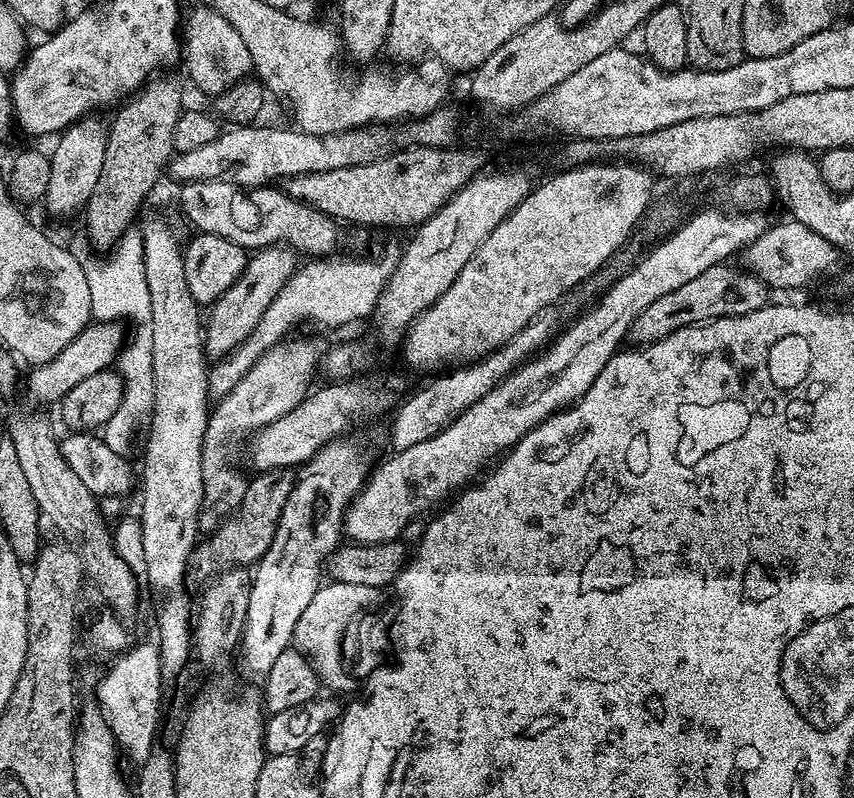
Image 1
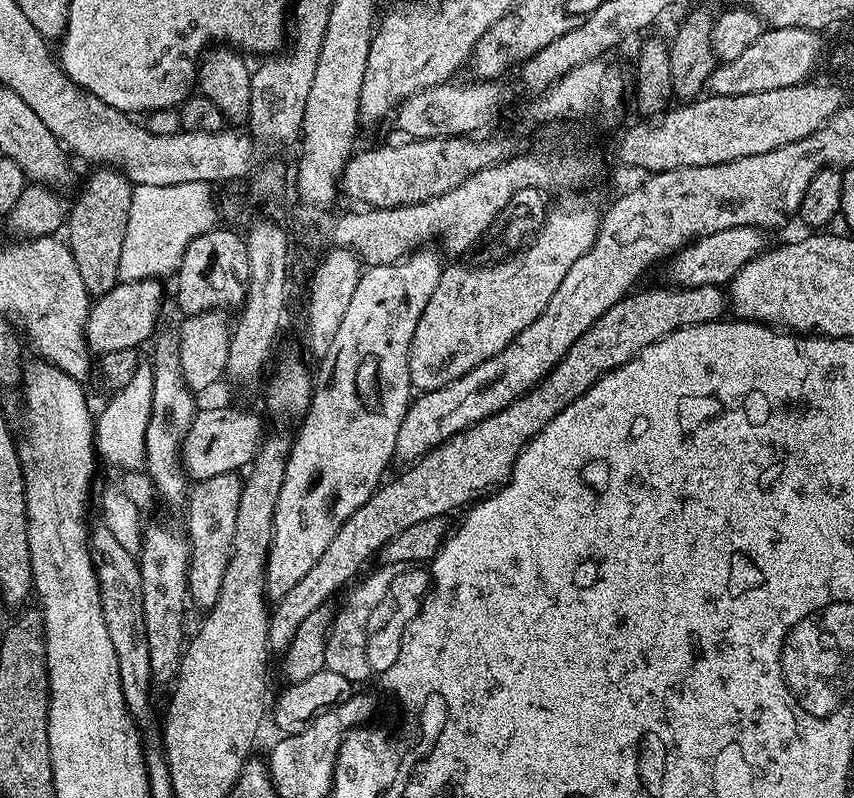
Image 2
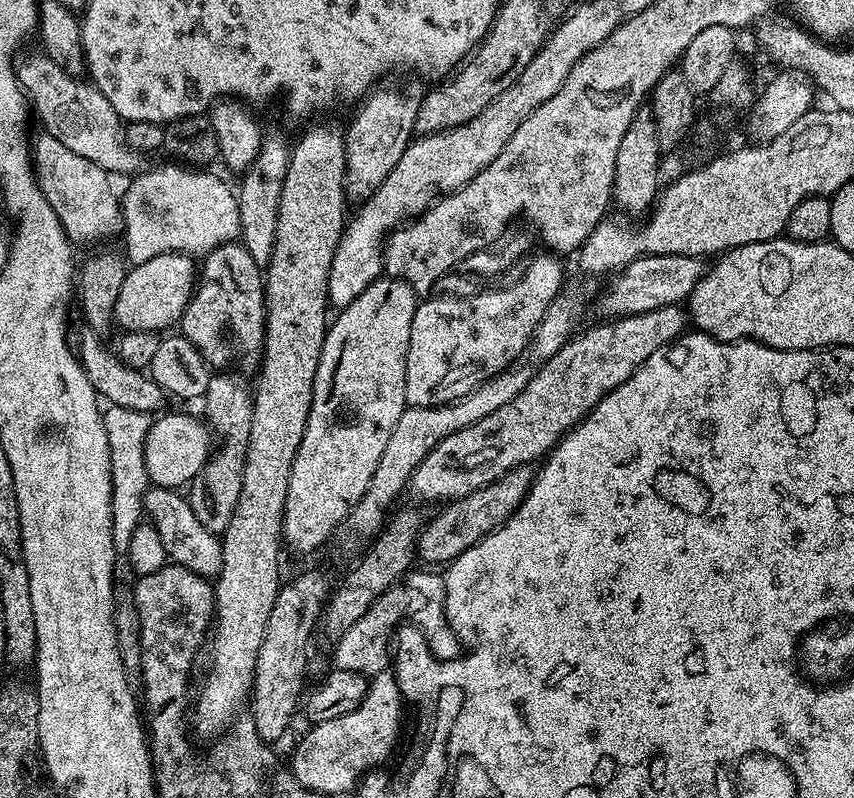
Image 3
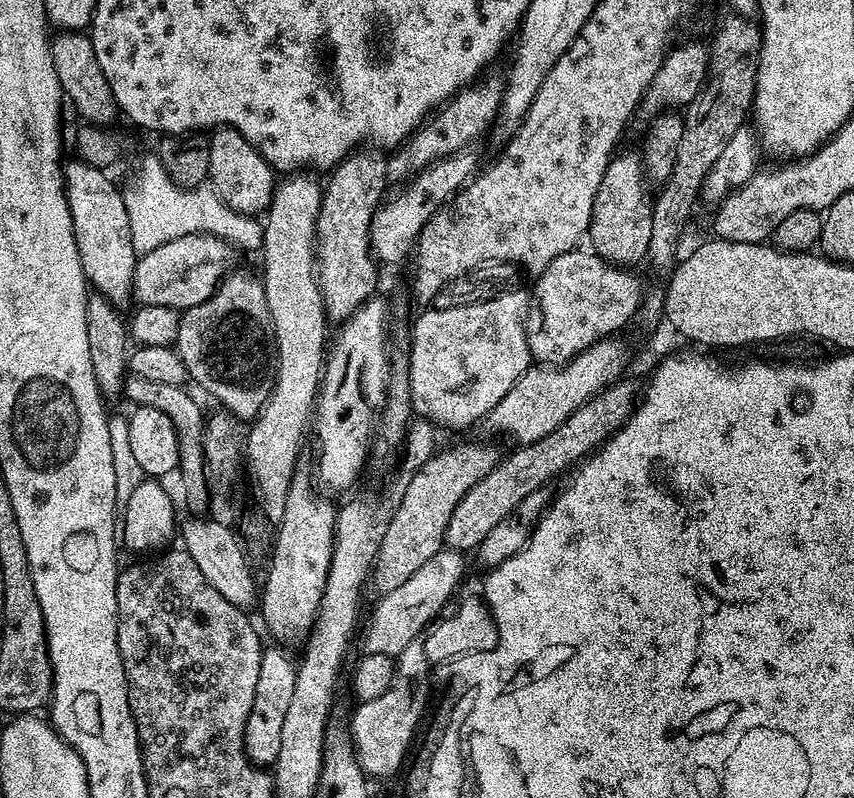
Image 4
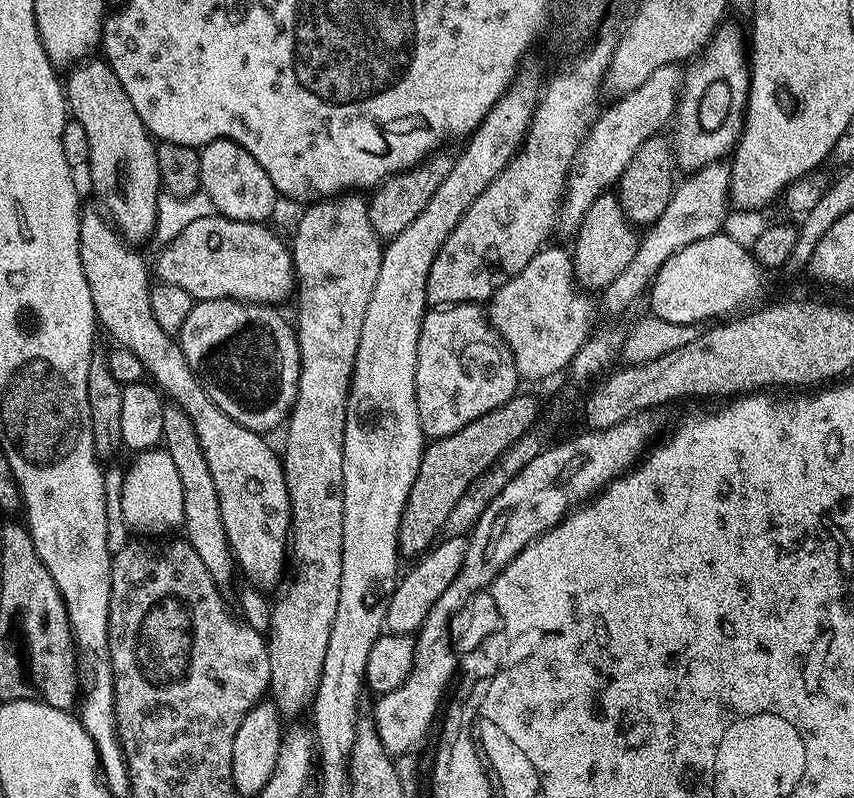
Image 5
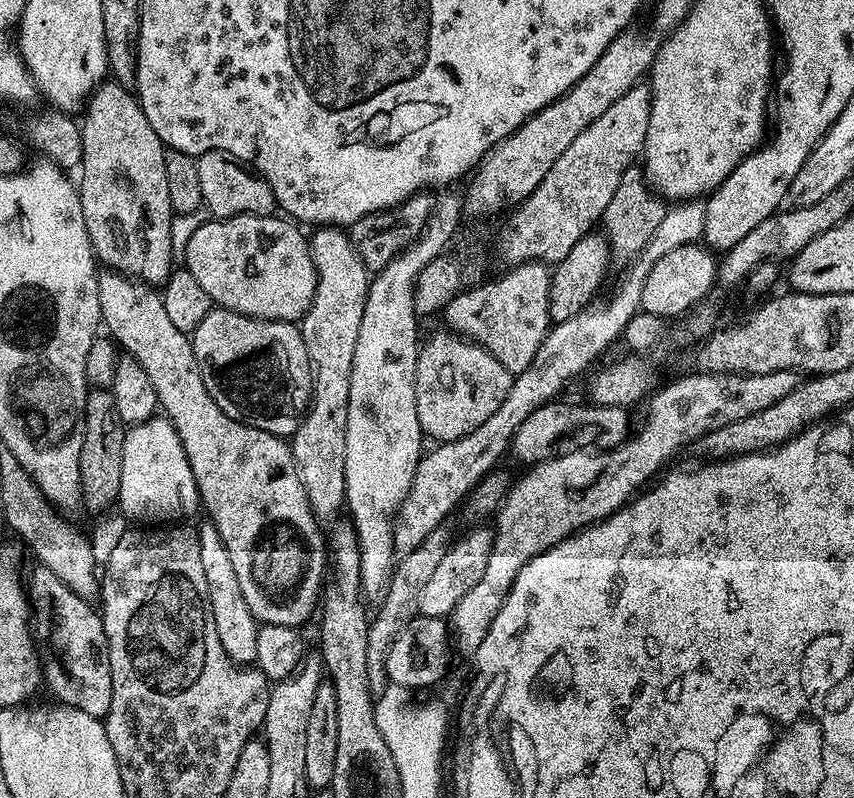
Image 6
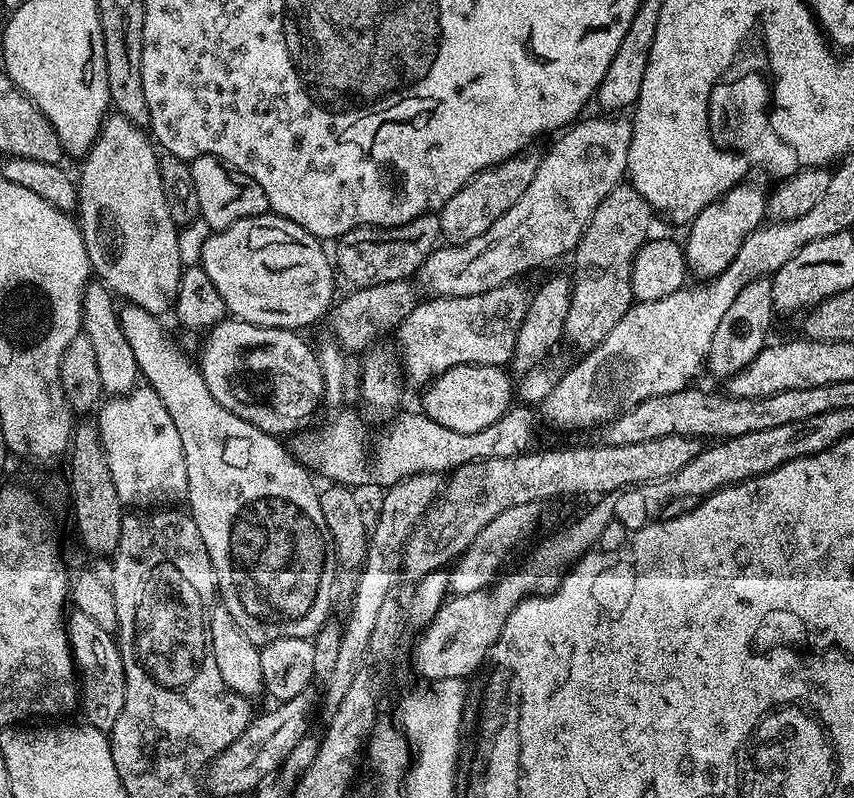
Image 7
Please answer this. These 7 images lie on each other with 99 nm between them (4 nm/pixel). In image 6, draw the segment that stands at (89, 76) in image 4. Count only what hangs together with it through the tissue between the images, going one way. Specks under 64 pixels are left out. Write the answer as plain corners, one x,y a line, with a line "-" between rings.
115,82
97,84
82,115
84,120
80,124
80,133
84,159
78,169
78,191
82,202
82,222
86,222
92,251
96,253
97,261
113,271
153,286
163,285
174,271
174,246
170,242
174,213
166,187
165,146
158,134
154,134
154,126
150,126
150,121
146,119
140,101
129,89

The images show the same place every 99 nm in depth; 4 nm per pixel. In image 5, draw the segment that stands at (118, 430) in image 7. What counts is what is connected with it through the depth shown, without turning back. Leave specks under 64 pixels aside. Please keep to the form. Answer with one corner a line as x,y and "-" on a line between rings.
157,446
148,451
137,451
132,465
127,465
124,473
124,485
122,486
122,516
129,533
140,538
164,538
181,527
184,523
184,511
182,510
182,478
178,478
178,470
174,466
173,459
163,447

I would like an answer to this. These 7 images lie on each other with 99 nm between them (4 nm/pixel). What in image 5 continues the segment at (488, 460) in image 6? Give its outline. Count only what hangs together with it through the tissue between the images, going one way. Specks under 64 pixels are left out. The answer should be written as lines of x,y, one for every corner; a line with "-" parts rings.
717,162
707,164
701,168
695,169
684,181
677,183
672,190
670,202
666,202
666,210
662,210
662,218
658,218
656,224
651,225
647,229
648,233
640,236
640,245
634,254
634,259
626,265
626,270
622,270
622,274
618,274
618,278
614,278
614,282
608,288
603,289
604,304
602,300
602,308
608,312
624,312
636,299
643,297
645,293
652,287
652,279
658,274
658,270
663,266
669,258
674,254
678,254
678,250
682,250
686,246
690,246
690,242
702,242
702,238
710,238
717,235
721,231
720,228
724,224
724,219
730,213
730,201
728,199
728,191
730,190
730,182
732,181
732,170
727,163

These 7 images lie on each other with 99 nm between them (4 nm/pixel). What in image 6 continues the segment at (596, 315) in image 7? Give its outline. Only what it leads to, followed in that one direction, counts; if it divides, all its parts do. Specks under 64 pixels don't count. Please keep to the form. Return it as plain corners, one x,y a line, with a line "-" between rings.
643,167
628,168
626,174
622,174
622,182
618,182
618,190
614,190
614,198
610,198
602,217
602,234
608,240
611,259
615,263
617,260
621,266
638,259
650,238
654,238
654,230
658,230
658,222
662,222
665,211
666,201
650,187

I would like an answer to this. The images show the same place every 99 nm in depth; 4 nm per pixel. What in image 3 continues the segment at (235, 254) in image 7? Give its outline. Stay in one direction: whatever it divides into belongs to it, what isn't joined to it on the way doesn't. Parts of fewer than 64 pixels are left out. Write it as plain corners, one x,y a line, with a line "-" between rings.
182,252
158,254
150,262
132,264
125,271
122,290
118,290
118,302
114,306
115,323
124,332
163,333
179,321
184,307
192,301
194,285
198,280
198,264
191,255

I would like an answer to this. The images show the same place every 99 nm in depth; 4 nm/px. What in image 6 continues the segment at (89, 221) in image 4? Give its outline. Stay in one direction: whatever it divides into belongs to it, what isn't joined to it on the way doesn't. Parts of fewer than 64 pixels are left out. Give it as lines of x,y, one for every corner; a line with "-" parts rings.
101,271
98,276
98,306
107,335
127,355
136,359
142,370
146,370
154,385
159,411
172,423
178,438
184,443
203,511
212,515
209,516
210,522
218,530
226,546
226,554
230,554
230,563
238,577
242,598
246,598
246,606
250,606
250,614
254,614
261,625
299,629
300,624
314,616
322,600
322,589
326,583
326,542
296,472
291,447
281,437
234,422
234,418
222,414
218,402
210,398
206,382
202,382
196,369
189,333
178,330
178,326
170,322
164,297
153,285
124,276
121,272

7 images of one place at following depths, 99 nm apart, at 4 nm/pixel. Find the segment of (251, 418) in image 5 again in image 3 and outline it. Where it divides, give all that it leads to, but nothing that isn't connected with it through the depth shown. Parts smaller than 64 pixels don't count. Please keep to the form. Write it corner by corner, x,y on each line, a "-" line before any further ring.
233,242
230,244
223,244
222,246
218,246
212,252
207,253
207,255
203,257
203,260
198,268
198,287
192,293
192,301
184,307
184,312
180,315
178,321
179,331
200,352
200,357
206,363
208,363
209,369
224,370
229,366
232,366
228,364
241,364
241,366
244,368
253,367
253,369
255,369
257,365
261,363
262,357
264,355
264,314
266,309
264,306
265,273
262,271
262,265
260,265
258,262
254,262
254,258
250,258
250,250
246,250
243,243
240,242

